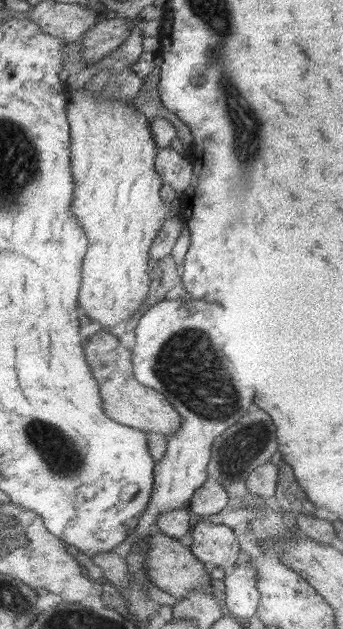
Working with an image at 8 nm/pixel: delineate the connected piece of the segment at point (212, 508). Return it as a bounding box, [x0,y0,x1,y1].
[189,478,229,515]

